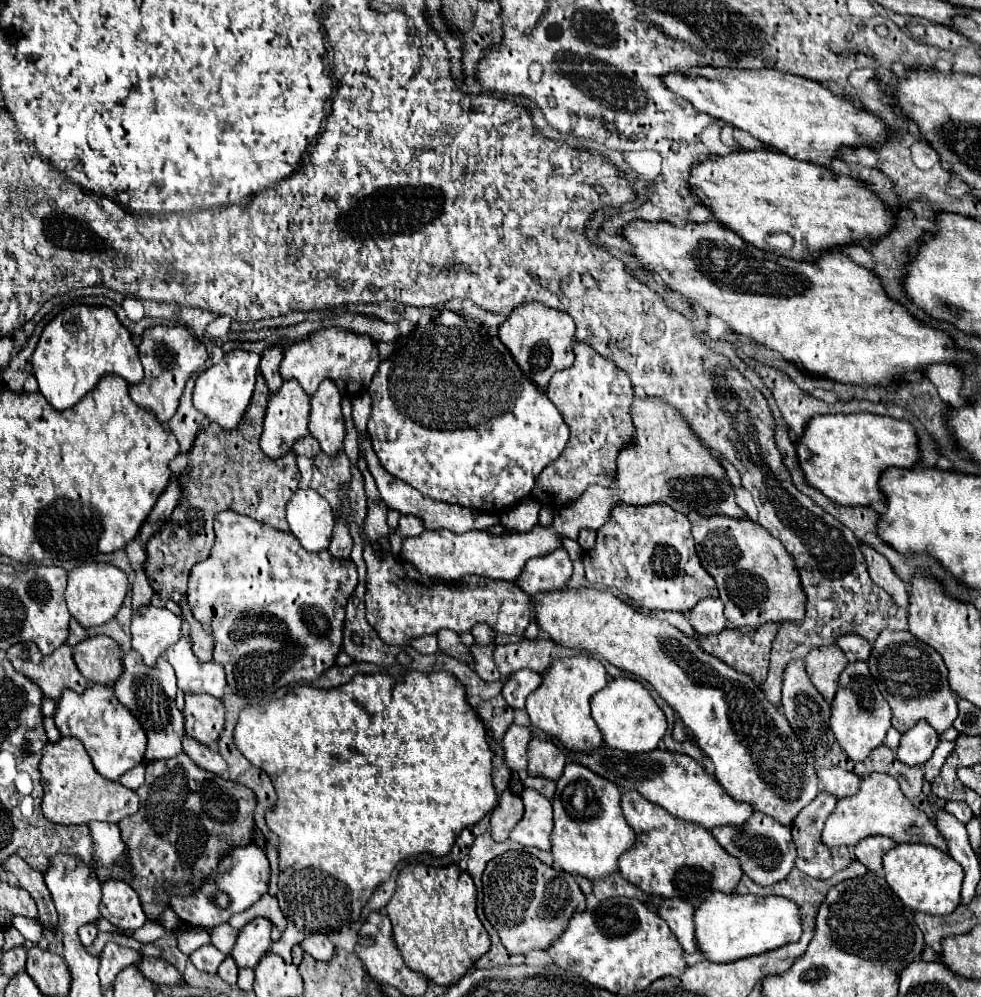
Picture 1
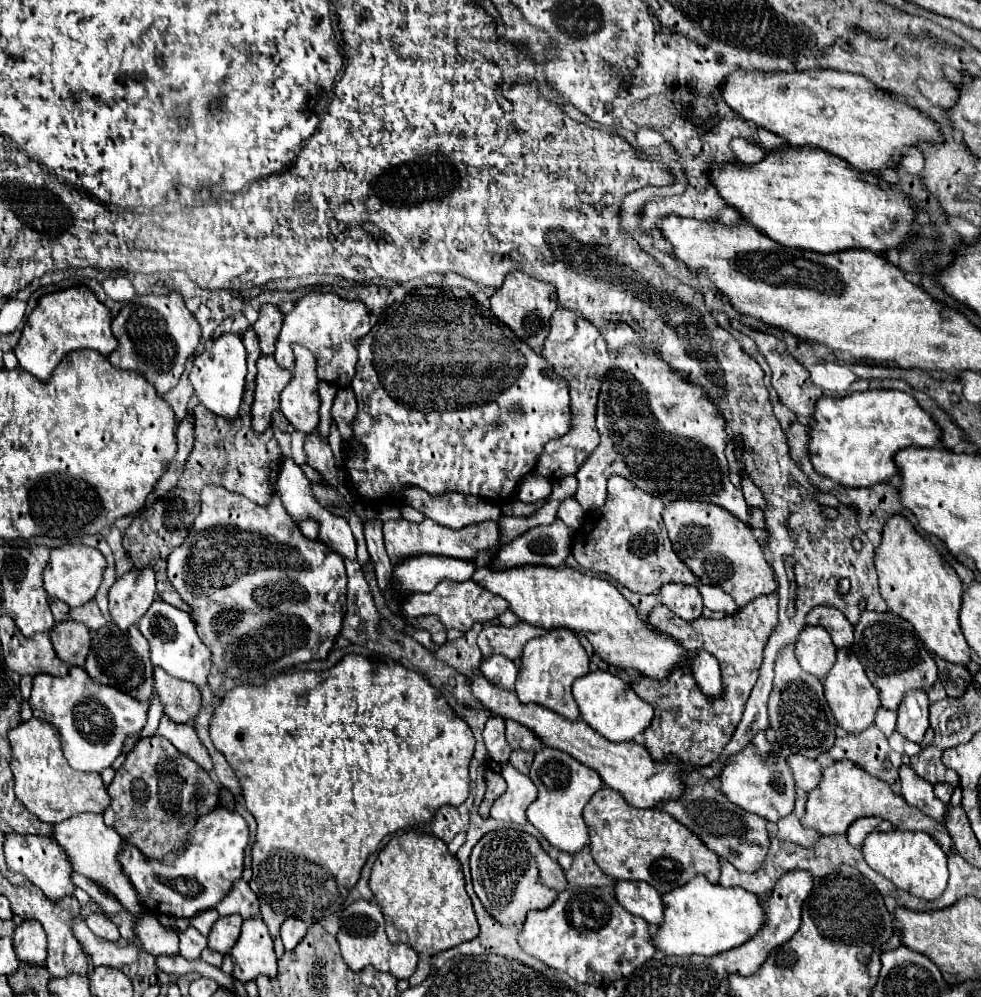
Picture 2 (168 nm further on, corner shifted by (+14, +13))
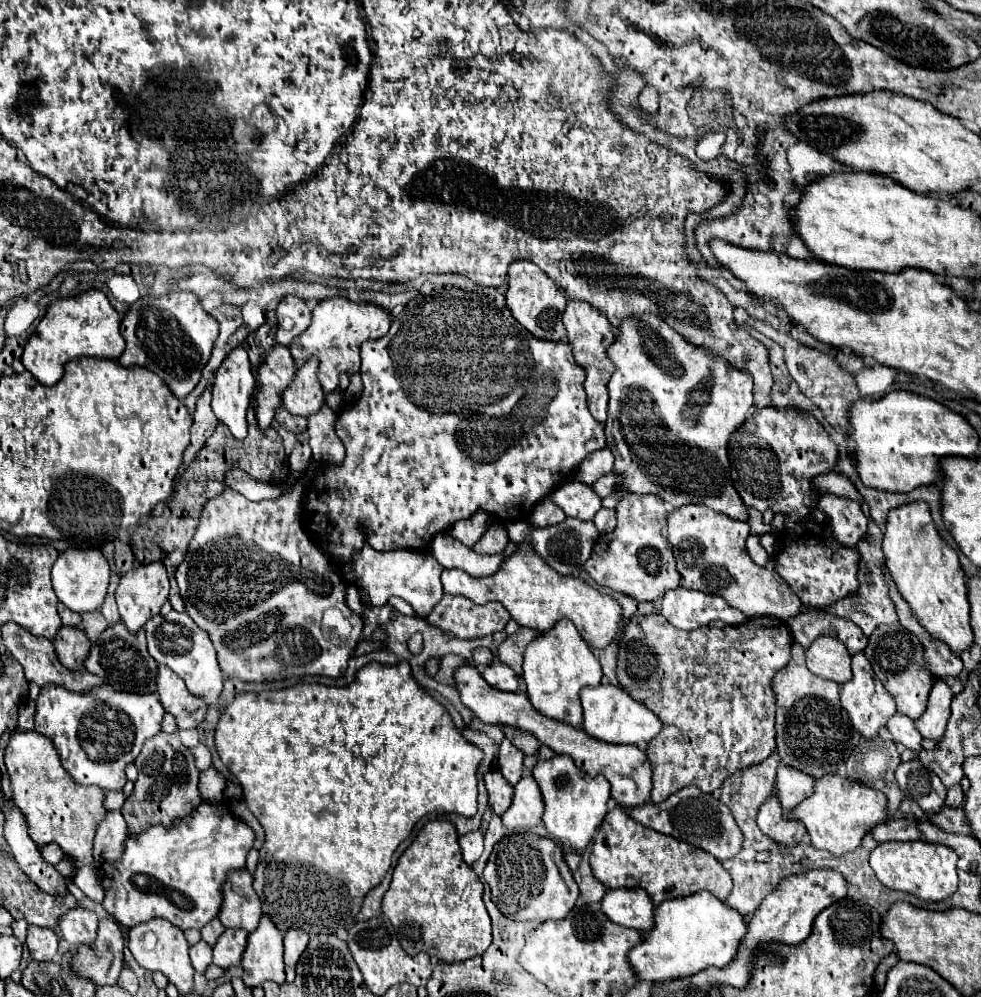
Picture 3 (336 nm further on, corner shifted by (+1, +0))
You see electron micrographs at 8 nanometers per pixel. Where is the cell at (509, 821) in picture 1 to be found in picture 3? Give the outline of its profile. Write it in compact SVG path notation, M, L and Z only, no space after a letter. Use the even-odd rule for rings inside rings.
M493 769L485 773L485 787L489 793L489 805L497 815L503 815L505 809L511 805L513 799L513 787L503 779L503 775Z

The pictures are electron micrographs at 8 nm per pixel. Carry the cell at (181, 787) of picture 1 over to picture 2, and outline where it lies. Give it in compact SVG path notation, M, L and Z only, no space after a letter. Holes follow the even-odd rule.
M154 734L142 742L138 742L132 752L128 754L126 762L120 770L116 770L116 776L112 784L108 786L108 792L112 796L110 808L104 812L104 822L112 828L116 828L122 838L144 852L146 858L162 860L170 852L178 852L188 842L188 832L196 826L196 820L214 808L220 806L220 790L222 786L212 780L212 776L200 768L194 760L182 756L166 738Z

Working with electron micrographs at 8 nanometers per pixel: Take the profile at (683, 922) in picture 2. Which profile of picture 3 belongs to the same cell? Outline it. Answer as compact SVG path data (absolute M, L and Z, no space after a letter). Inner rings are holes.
M695 893L663 901L655 907L655 925L643 935L643 941L627 953L627 961L639 981L667 981L695 975L707 967L725 967L739 949L747 927L743 917L711 897L711 893Z

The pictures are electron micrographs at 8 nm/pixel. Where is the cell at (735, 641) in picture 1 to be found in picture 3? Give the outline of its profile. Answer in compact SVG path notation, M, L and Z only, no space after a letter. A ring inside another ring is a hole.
M651 613L651 615L633 615L631 621L625 625L623 635L619 639L619 653L617 653L617 679L621 683L621 687L639 703L643 703L647 709L651 709L663 723L659 735L655 739L651 739L647 743L647 759L651 763L653 769L653 789L651 789L651 801L653 803L661 803L665 801L671 793L677 793L679 789L687 787L687 785L695 785L699 789L703 789L703 793L713 793L717 791L723 781L741 769L747 769L751 765L757 765L761 761L765 761L773 751L775 751L775 695L771 691L771 677L773 673L777 673L783 665L787 665L787 661L791 659L791 635L789 629L783 621L775 619L775 617L755 617L745 621L743 625L737 627L723 627L723 629L715 629L715 627L699 627L695 631L679 631L675 629L663 615Z

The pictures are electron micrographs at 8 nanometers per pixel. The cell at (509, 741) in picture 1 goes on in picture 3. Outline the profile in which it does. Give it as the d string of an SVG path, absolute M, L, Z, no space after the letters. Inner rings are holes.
M503 739L503 743L499 745L497 761L499 761L499 771L511 785L515 785L523 777L523 757L525 755L515 745L511 745L511 741Z

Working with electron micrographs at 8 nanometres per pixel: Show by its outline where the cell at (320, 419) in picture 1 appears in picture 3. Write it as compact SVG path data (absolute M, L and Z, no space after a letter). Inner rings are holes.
M309 357L307 361L299 363L293 381L283 391L283 405L291 415L309 417L325 403L325 393L315 375L317 365L319 363L315 361L315 357Z

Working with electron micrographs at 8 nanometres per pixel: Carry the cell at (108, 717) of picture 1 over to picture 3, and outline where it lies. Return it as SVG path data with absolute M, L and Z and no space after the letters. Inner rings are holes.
M45 685L37 697L35 731L47 735L61 759L63 769L79 785L97 785L105 791L121 791L127 783L125 767L135 761L145 739L159 733L163 705L157 693L125 693L101 685L85 693L71 693L59 685Z

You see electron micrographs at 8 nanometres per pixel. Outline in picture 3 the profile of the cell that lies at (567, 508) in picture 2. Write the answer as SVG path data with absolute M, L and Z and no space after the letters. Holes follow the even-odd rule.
M567 481L551 493L551 499L561 505L565 515L591 521L593 515L601 509L601 497L593 491L591 485L581 481Z

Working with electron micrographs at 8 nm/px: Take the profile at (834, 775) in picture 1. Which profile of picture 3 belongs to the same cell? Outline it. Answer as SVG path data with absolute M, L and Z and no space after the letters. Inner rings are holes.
M779 763L775 779L775 795L783 809L793 809L795 805L799 805L799 801L811 795L811 789L813 777L807 777L805 773L799 773L797 769Z

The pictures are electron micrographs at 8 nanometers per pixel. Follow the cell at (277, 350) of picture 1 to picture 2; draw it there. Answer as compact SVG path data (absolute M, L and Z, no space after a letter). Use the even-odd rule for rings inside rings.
M264 304L262 310L260 310L260 316L256 320L256 324L252 326L258 340L260 340L260 348L262 348L262 354L274 354L274 344L276 344L276 338L278 338L278 332L280 332L280 326L282 326L282 312L272 306L272 304Z

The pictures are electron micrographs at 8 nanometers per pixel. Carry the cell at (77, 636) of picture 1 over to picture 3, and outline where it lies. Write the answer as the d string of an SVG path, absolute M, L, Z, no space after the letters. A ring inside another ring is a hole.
M59 603L59 615L61 615L61 621L63 625L69 625L69 627L77 627L81 623L81 615L67 609L63 603Z

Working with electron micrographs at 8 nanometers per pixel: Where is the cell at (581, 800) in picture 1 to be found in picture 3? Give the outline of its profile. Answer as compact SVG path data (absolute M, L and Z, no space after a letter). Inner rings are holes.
M555 755L547 761L537 761L531 777L537 781L545 801L543 823L549 835L557 843L571 845L575 851L583 853L607 813L607 799L611 797L609 781L603 775L589 777L567 755Z

